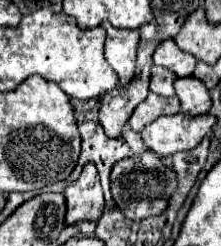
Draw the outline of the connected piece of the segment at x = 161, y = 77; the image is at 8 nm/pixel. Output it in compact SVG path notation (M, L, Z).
M153 66L151 68L151 84L149 84L149 90L153 94L159 94L159 96L175 96L175 90L173 90L173 82L175 82L177 76L173 76L173 72L161 68L161 66Z

